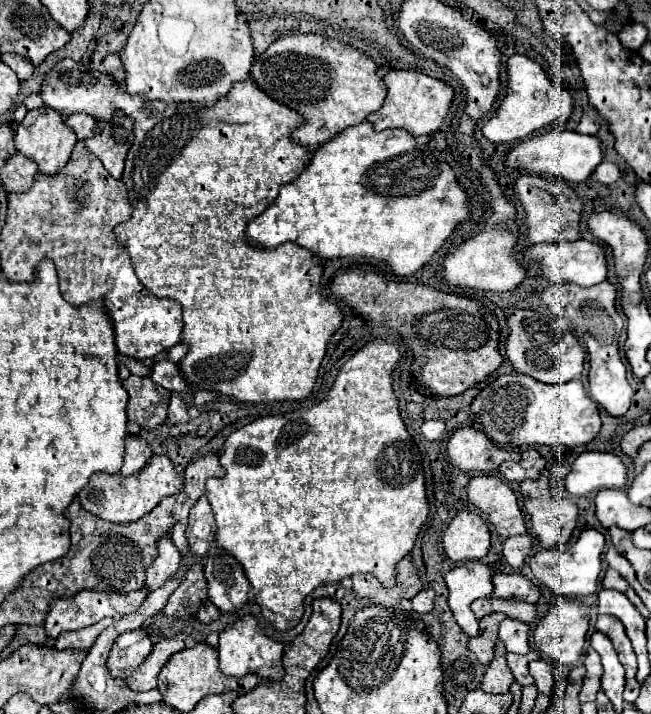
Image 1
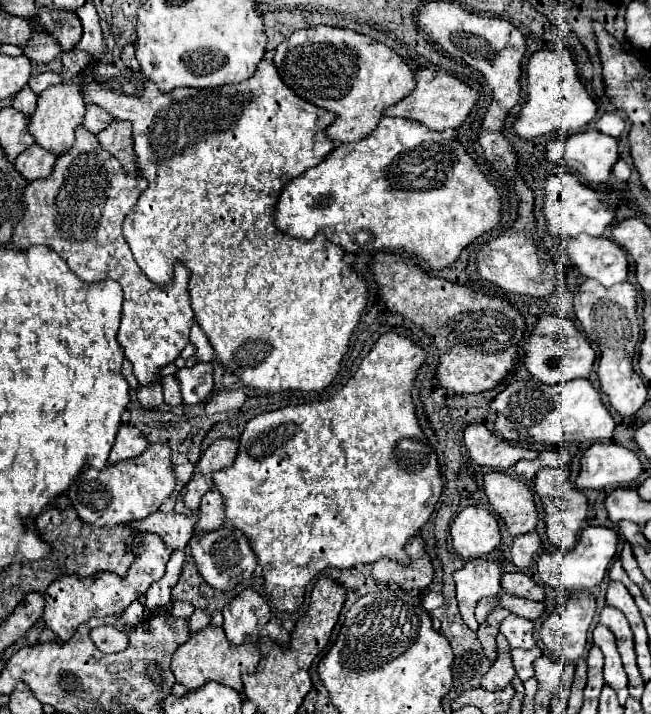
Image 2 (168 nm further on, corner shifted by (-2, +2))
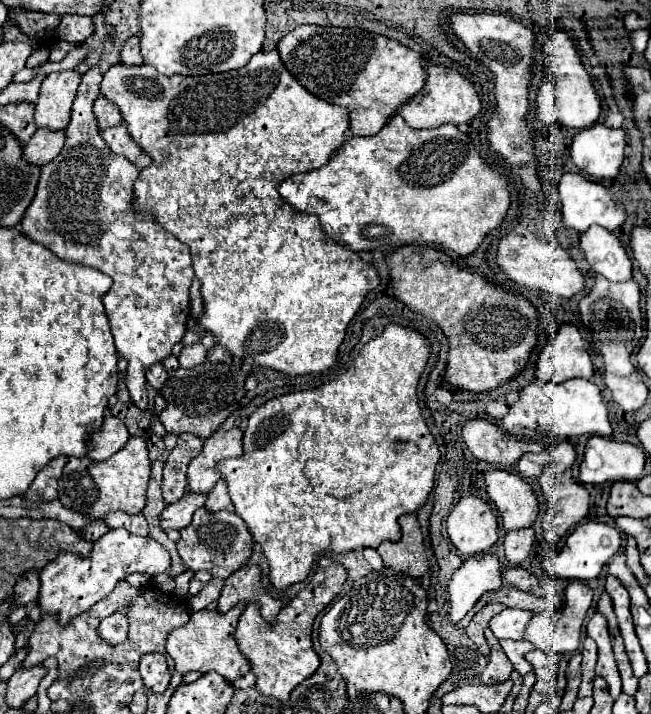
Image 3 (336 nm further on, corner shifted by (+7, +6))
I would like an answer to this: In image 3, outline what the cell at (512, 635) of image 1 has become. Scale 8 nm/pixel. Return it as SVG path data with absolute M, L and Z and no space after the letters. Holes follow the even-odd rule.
M505 608L501 614L497 614L489 628L493 630L493 634L499 640L521 640L523 638L523 630L527 626L527 622L531 620L531 612L525 610L517 610L517 608Z

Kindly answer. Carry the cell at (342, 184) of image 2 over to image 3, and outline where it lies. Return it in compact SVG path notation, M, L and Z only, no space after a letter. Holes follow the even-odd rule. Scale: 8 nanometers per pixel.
M393 114L375 136L353 136L343 142L321 168L283 180L279 194L293 210L319 216L325 234L353 252L375 250L379 246L423 244L447 248L457 256L469 256L481 244L483 236L503 222L509 210L505 178L481 160L457 126L443 124L439 128L415 130L399 114ZM367 226L383 226L387 234L383 238L365 238L363 230Z

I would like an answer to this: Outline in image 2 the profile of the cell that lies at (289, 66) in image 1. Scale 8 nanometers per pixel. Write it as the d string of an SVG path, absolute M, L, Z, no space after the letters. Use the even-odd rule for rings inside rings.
M314 26L294 32L276 48L274 64L282 80L304 100L336 112L336 122L326 130L336 142L358 142L374 132L386 108L406 98L414 88L414 72L384 42L354 30Z

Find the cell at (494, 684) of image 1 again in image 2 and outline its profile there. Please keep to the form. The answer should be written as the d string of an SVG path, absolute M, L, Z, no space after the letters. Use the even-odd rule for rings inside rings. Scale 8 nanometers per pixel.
M500 634L498 636L498 658L492 664L492 668L488 670L486 676L482 676L480 686L484 690L502 690L506 684L510 684L510 680L514 678L514 666L512 666L512 658L510 658L510 644L508 640Z

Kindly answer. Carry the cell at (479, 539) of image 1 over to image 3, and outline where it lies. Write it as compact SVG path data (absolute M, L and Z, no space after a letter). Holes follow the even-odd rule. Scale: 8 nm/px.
M467 496L461 498L449 514L447 534L461 554L473 556L497 542L497 518L487 502Z

